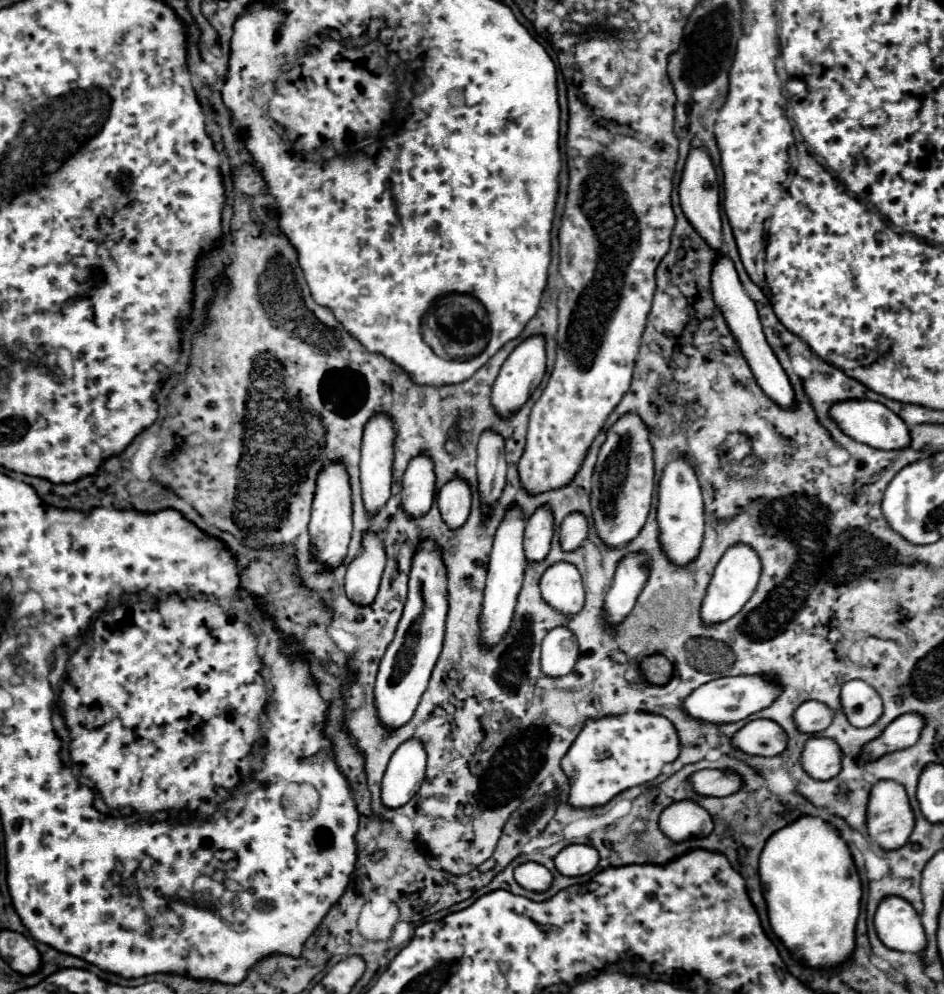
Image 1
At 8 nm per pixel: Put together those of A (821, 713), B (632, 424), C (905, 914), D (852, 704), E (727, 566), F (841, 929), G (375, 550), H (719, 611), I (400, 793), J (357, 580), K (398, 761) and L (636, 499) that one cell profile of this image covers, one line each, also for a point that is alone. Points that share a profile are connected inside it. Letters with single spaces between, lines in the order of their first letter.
A
B L
C
D
E H
F
G J
I K

